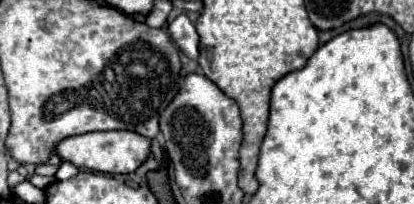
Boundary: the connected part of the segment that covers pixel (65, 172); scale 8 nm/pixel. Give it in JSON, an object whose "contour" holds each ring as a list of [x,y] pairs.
{"contour":[[[62,162],[54,176],[56,176],[56,180],[68,180],[68,178],[76,176],[76,172],[78,172],[78,168],[76,168],[74,164],[70,164],[70,162]]]}

